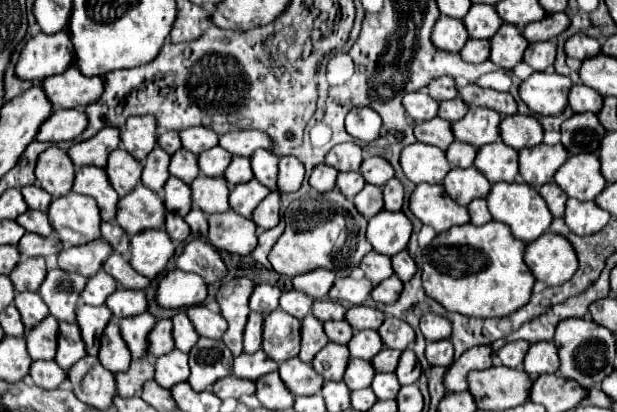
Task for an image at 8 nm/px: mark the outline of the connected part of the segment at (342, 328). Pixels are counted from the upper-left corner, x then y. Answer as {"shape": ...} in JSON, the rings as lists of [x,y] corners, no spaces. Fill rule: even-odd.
{"shape":[[[341,320],[341,322],[325,322],[323,328],[325,328],[327,338],[331,342],[337,342],[337,344],[347,344],[351,340],[351,336],[353,336],[353,328],[345,320]]]}

